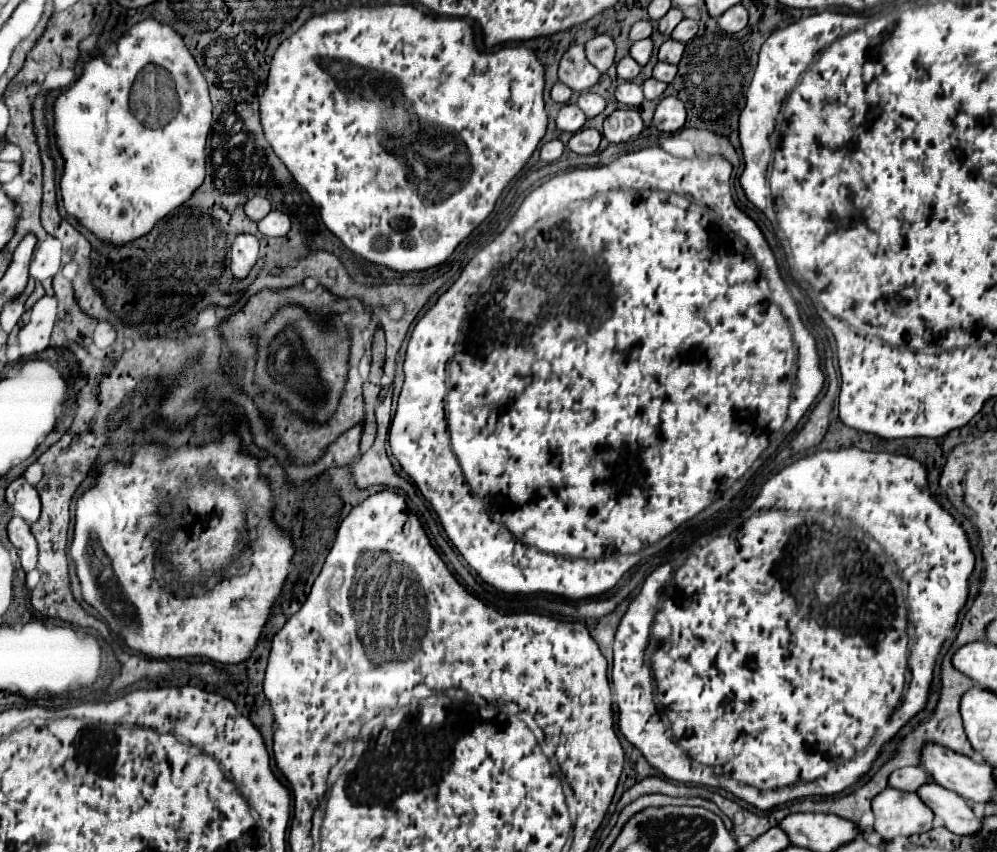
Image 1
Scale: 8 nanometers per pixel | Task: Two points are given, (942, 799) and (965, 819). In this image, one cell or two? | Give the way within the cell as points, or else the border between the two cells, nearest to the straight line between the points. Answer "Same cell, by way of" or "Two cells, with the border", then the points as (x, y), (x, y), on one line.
Same cell, by way of (956, 806)

